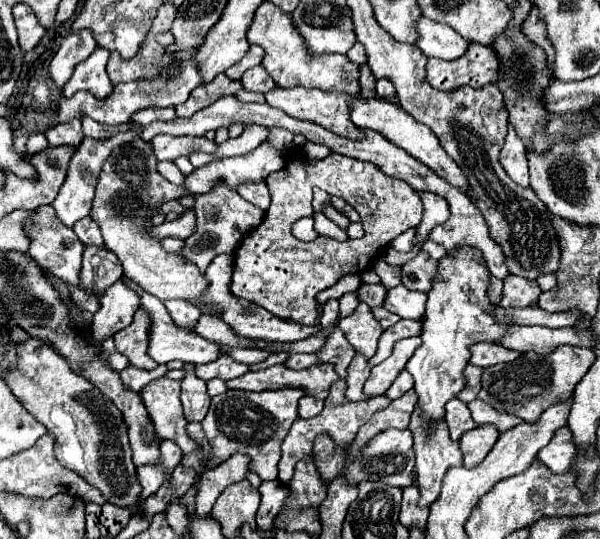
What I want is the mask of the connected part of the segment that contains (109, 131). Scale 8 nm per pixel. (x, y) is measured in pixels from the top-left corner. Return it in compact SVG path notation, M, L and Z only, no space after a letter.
M82 117L82 131L86 137L92 137L92 139L108 139L110 135L120 133L120 131L128 131L128 129L130 129L128 123L122 123L118 127L106 127L104 123L98 123L90 117Z

